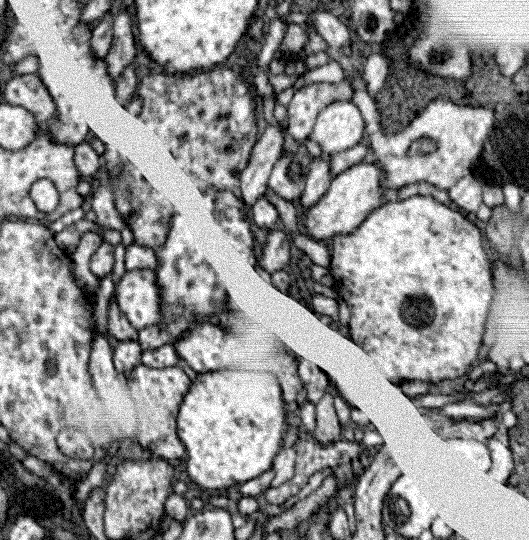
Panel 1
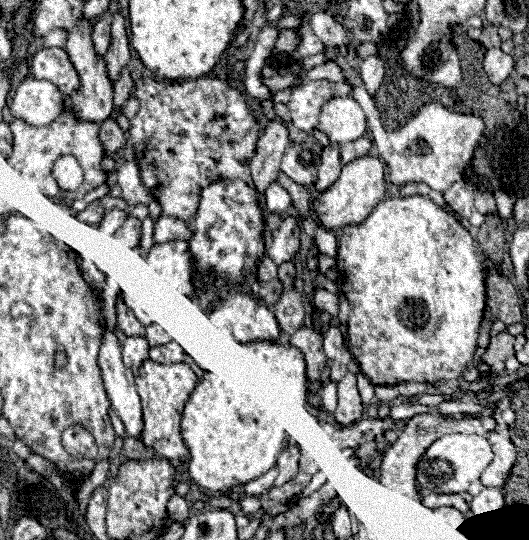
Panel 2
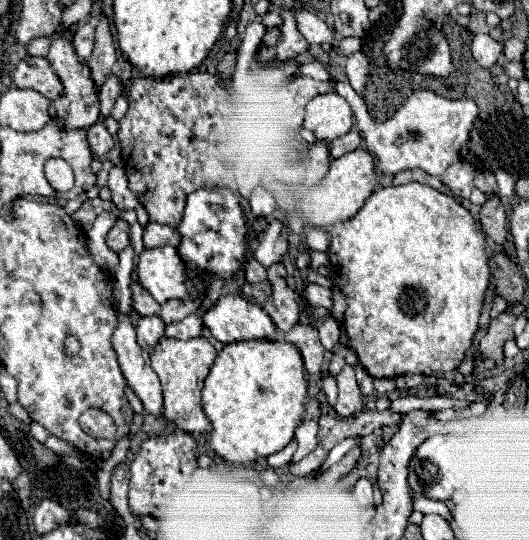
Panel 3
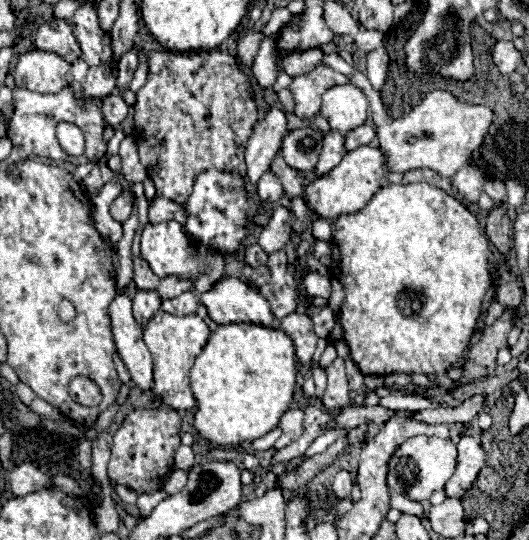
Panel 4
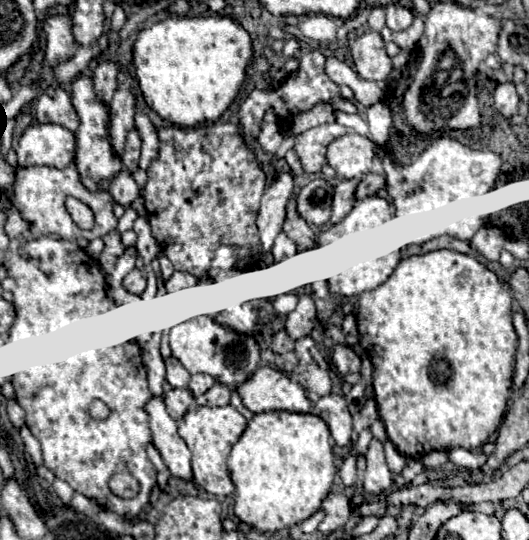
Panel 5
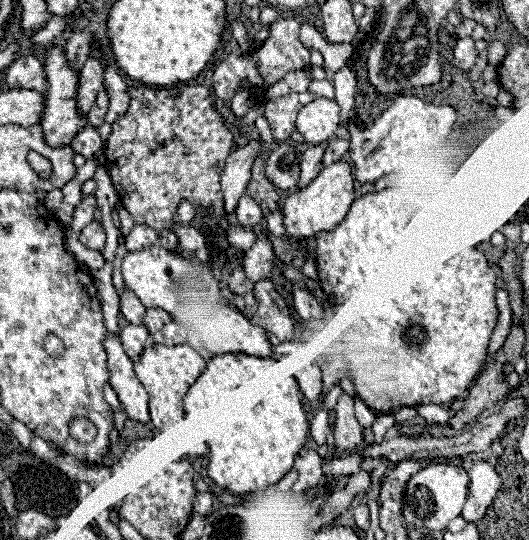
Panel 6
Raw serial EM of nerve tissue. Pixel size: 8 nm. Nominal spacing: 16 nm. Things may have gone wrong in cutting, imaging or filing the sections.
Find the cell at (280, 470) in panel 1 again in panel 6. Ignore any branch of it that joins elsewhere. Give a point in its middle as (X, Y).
(310, 469)

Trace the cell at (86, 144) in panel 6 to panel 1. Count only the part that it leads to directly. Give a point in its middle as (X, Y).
(86, 160)

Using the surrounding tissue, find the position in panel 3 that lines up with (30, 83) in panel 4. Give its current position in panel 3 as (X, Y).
(13, 123)

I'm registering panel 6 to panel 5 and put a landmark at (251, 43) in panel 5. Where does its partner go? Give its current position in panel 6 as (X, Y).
(228, 11)

